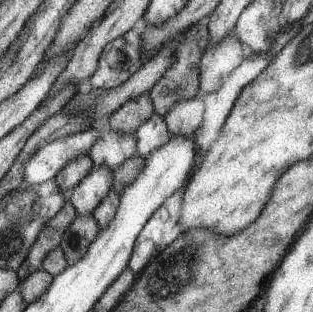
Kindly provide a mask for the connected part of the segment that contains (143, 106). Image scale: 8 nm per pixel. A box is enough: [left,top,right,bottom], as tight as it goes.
[109,94,155,134]

